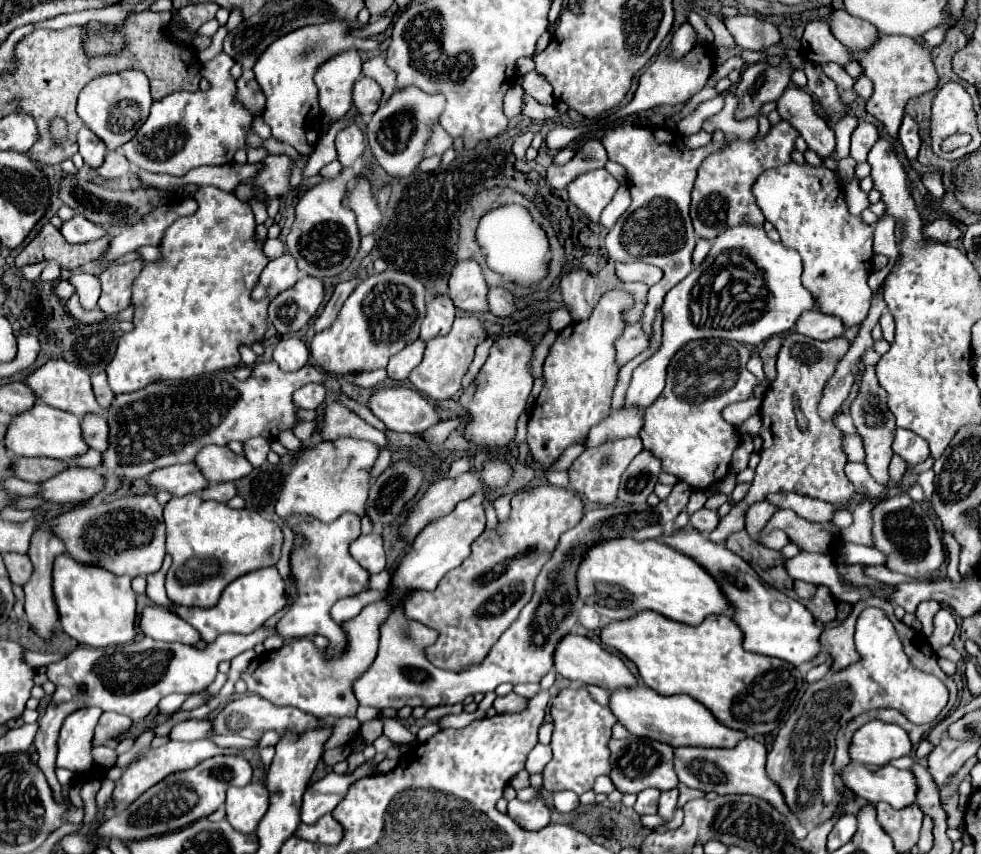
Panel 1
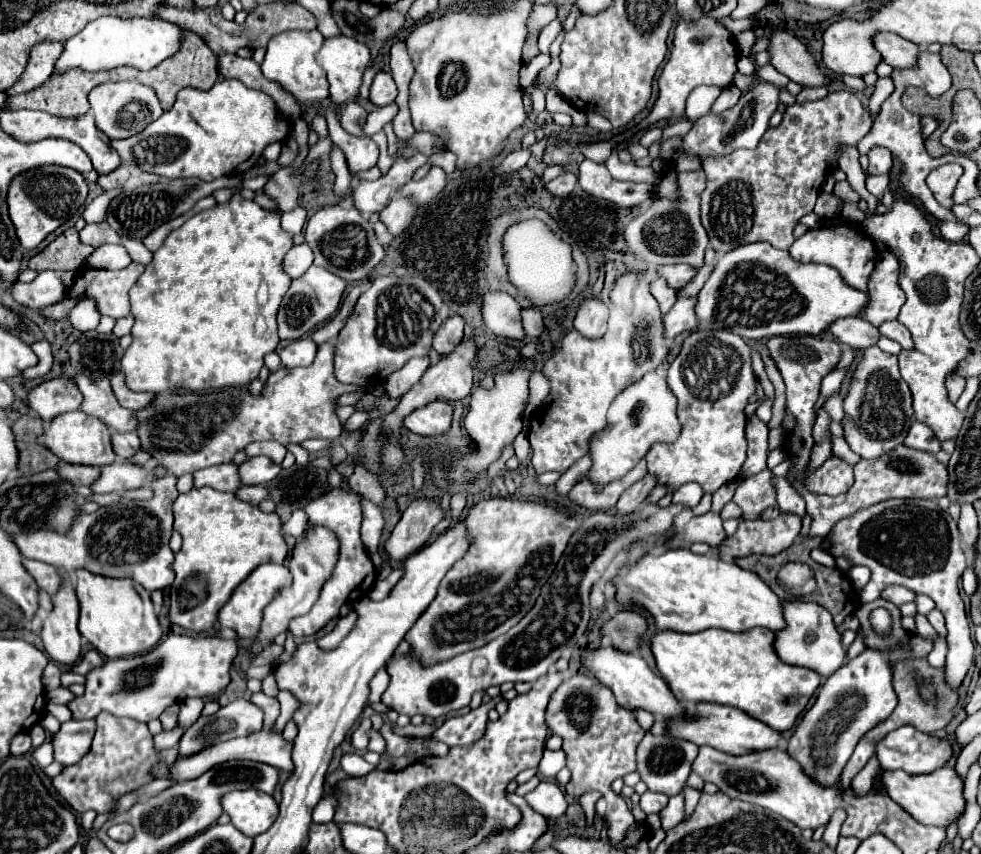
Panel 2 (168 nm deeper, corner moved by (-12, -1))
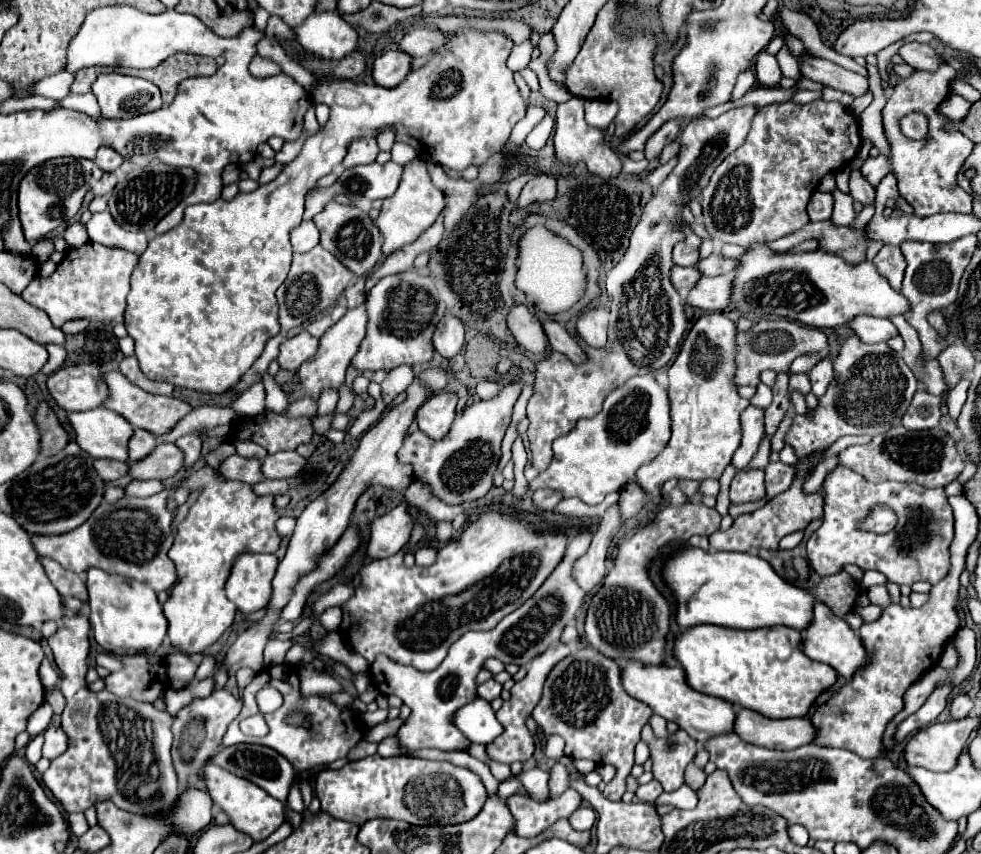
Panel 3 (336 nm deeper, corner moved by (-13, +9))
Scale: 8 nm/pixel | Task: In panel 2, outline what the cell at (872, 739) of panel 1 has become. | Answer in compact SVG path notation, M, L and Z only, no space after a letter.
M912 725L894 729L894 731L890 731L888 735L884 735L876 743L876 757L878 757L880 767L884 771L896 771L896 769L900 769L900 771L906 771L910 775L932 773L938 767L942 767L950 759L950 755L952 755L952 747L950 747L948 741L942 741L938 737L932 737L932 735L926 735L926 733L918 731Z

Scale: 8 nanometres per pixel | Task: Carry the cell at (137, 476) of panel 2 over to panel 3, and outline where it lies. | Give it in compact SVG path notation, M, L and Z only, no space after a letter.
M159 443L155 451L137 463L131 463L129 475L135 479L169 479L183 469L183 451L175 443Z

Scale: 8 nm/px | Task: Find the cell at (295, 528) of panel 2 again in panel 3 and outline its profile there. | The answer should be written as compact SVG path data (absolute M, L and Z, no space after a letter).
M281 517L277 521L277 533L281 537L291 537L293 535L293 529L295 529L295 519L293 517Z

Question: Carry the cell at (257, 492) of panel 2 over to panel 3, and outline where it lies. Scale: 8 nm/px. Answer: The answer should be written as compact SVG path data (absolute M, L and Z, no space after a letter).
M265 479L265 481L261 481L261 483L257 483L257 485L253 485L253 491L257 493L257 495L283 495L283 493L287 493L289 491L289 483L287 481L269 481L269 479Z

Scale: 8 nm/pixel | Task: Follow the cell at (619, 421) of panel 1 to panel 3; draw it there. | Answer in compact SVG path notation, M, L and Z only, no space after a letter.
M535 491L531 499L541 511L551 511L561 501L561 495L557 495L557 491Z

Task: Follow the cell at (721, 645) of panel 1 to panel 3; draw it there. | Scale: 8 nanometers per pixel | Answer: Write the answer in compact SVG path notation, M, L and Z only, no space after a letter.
M701 625L677 637L675 657L681 661L687 675L687 683L695 691L729 699L737 707L757 711L771 719L805 717L811 705L817 701L817 697L837 683L837 671L831 665L809 659L801 651L801 641L803 641L803 635L797 629L789 629L789 627L763 627L753 631L739 631L739 629L727 629L727 627Z

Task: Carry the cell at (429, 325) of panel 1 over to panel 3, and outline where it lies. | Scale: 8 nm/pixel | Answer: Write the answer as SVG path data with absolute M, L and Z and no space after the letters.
M443 317L433 335L435 351L445 359L453 359L461 351L463 343L465 343L463 323L457 317Z

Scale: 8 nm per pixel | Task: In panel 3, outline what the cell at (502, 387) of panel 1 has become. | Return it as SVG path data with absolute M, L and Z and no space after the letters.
M509 383L495 399L477 401L465 409L453 423L449 435L442 440L429 439L421 431L405 435L397 461L413 467L413 477L431 487L431 493L447 505L471 503L487 495L501 457L501 441L511 423L513 405L521 393L519 383Z

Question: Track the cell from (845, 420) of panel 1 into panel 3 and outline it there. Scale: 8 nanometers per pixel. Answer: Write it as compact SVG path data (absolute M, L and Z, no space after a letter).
M831 357L821 359L821 361L809 371L809 377L811 377L811 385L813 385L813 395L815 395L815 397L821 397L821 395L825 393L825 389L829 387L829 383L835 379Z

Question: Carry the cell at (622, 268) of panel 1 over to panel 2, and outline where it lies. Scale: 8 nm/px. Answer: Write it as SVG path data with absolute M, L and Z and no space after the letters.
M658 265L654 267L654 271L674 289L684 287L696 275L696 269L692 269L690 265Z

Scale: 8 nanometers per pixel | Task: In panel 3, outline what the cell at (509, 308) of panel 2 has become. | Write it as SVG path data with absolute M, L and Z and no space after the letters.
M515 305L509 313L507 313L507 327L511 329L513 337L517 339L517 343L527 349L533 355L541 355L547 351L549 343L543 331L541 321L531 313L525 305Z

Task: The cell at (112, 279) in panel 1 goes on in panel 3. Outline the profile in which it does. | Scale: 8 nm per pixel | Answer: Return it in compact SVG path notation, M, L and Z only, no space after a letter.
M87 241L81 247L71 247L49 277L35 277L21 297L27 303L43 309L55 327L61 327L73 319L113 321L125 313L129 277L137 265L137 259L139 257L133 253Z

